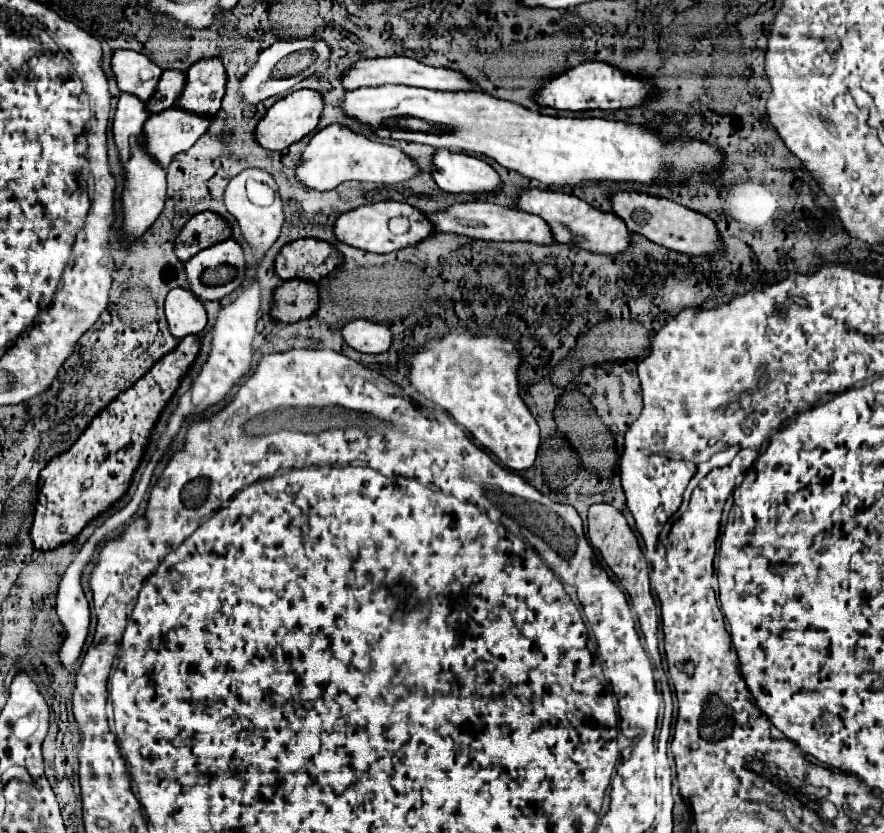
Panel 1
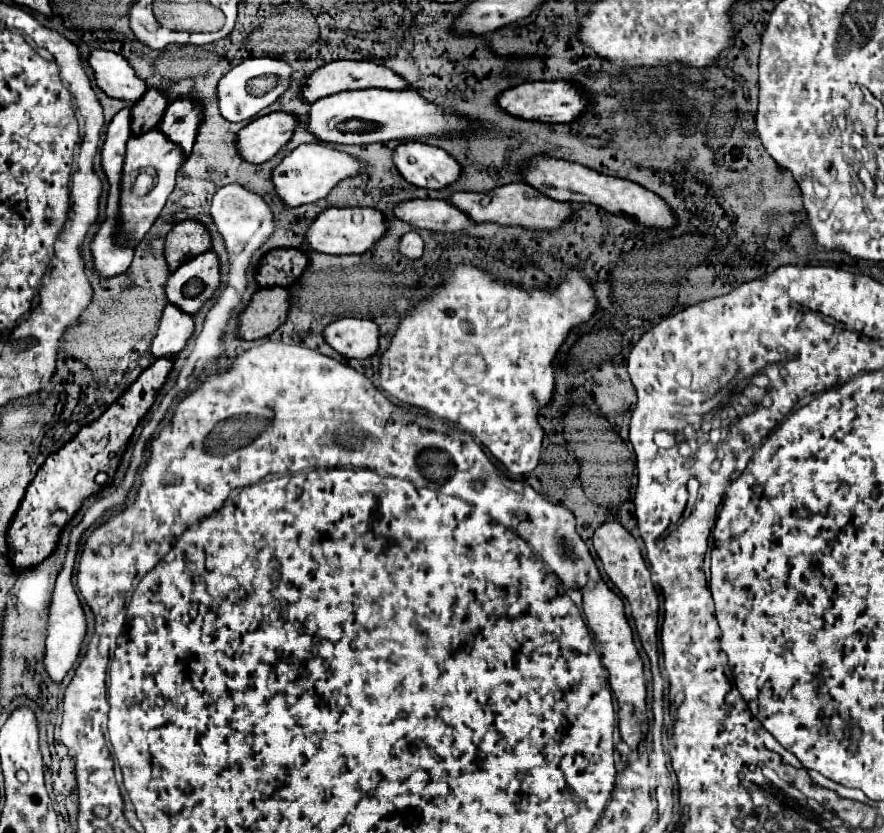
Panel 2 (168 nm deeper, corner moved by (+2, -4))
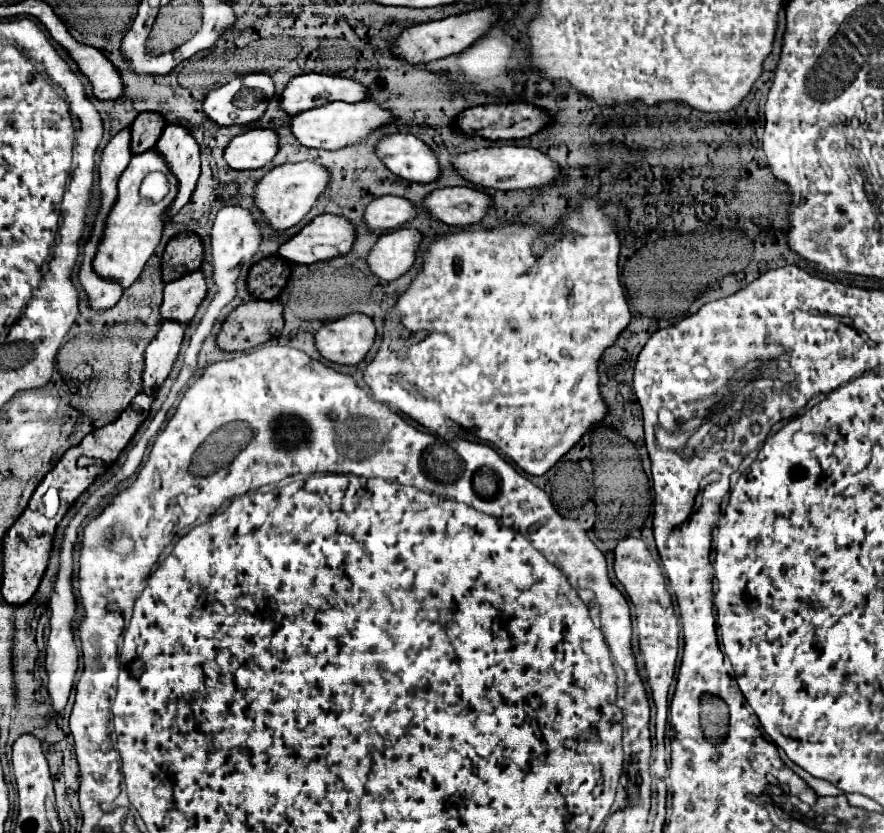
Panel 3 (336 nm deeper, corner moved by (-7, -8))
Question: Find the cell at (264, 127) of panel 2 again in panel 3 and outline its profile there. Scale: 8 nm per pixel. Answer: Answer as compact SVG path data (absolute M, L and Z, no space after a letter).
M248 129L228 143L224 157L232 169L260 169L276 157L276 149L278 141L272 129Z

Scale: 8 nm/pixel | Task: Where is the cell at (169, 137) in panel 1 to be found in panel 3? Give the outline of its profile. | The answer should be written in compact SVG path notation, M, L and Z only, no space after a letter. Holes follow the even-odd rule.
M156 149L134 155L130 159L130 165L126 167L126 171L122 173L122 177L118 181L118 201L108 215L104 237L100 241L100 247L98 247L98 253L94 259L96 273L100 273L106 279L120 281L124 289L130 287L138 279L138 275L142 273L142 267L146 265L146 261L150 259L150 255L154 253L154 249L160 243L160 237L164 231L164 209L168 209L168 205L172 205L174 195L176 195L176 177L172 177L168 167L164 165L164 157L156 157ZM152 171L162 171L170 177L170 191L158 203L148 203L148 201L140 199L140 195L138 195L142 177Z

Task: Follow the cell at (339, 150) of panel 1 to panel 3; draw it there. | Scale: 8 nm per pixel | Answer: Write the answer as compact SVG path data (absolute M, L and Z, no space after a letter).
M300 161L300 163L286 163L280 167L274 167L264 179L256 185L256 205L264 211L268 223L278 229L290 229L292 225L300 223L306 213L312 209L316 199L324 193L324 189L330 185L330 169L316 161Z

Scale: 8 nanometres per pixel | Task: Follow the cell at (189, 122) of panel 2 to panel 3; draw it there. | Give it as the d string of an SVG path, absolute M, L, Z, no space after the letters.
M166 125L156 143L156 151L168 161L170 171L178 179L178 195L168 211L168 217L172 217L188 203L196 187L200 175L200 145L196 145L196 139L182 125Z

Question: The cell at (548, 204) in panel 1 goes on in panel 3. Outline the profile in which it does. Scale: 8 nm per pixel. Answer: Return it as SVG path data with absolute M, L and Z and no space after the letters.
M446 187L430 193L422 203L432 217L452 227L480 223L492 207L492 199L472 187Z

